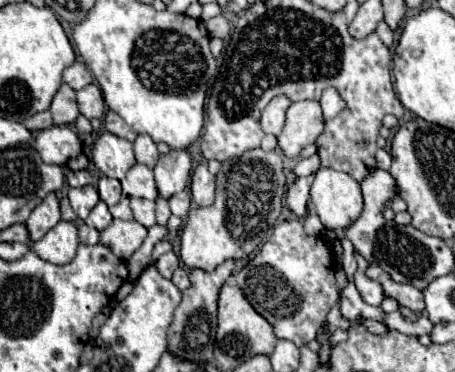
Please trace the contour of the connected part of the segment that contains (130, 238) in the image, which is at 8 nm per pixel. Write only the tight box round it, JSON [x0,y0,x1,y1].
[100,220,146,260]

